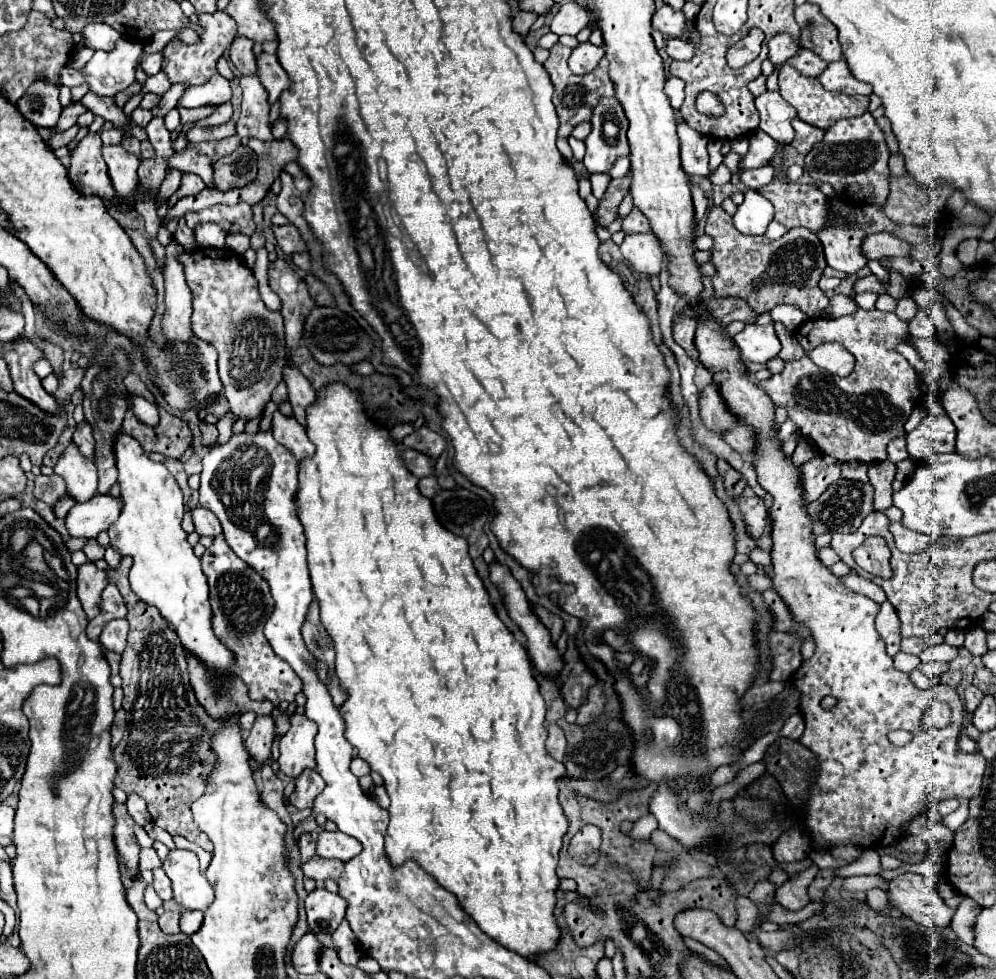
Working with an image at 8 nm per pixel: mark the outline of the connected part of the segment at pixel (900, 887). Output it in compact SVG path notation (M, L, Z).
M902 873L888 883L888 901L910 919L926 927L946 927L954 909L946 907L930 883L924 885L922 875Z

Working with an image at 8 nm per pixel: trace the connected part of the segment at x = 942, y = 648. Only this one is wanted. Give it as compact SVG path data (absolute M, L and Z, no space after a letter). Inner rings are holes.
M940 643L940 645L934 645L934 653L930 653L928 649L920 655L922 663L928 663L928 661L952 661L956 655L958 655L958 647L952 647L948 643Z

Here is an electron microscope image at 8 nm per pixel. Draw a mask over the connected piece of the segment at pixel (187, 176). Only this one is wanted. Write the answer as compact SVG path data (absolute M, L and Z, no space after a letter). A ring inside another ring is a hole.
M184 173L182 175L182 185L178 187L178 191L168 199L168 207L172 207L178 199L182 199L184 195L196 195L196 193L200 193L202 189L204 189L206 185L204 185L204 181L198 177L198 175L194 175L194 173Z

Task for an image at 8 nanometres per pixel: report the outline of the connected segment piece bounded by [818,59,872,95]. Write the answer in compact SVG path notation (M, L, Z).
M844 59L830 63L820 75L818 81L828 89L836 93L846 93L846 95L870 95L872 89L870 85L858 81L852 77L848 65Z

